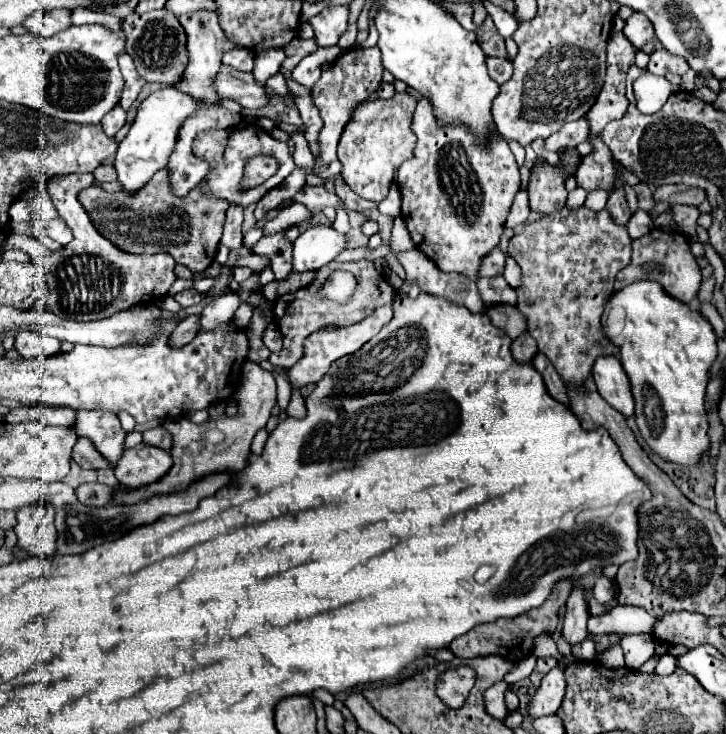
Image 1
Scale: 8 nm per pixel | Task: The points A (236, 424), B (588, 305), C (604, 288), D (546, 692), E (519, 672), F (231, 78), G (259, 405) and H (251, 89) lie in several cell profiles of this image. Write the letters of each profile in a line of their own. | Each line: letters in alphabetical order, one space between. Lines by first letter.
A G
B C
D
E
F H

